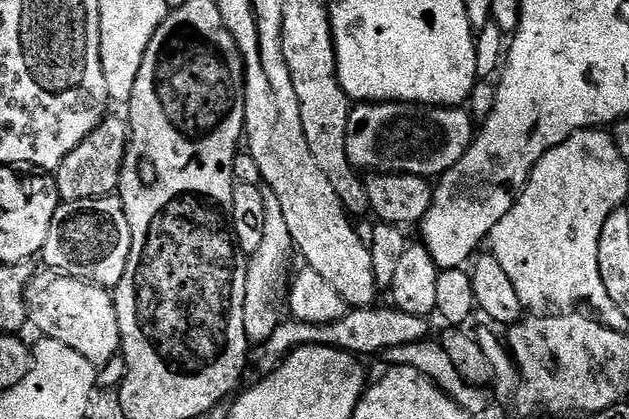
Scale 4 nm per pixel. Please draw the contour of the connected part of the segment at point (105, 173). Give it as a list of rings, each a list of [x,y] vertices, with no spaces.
[[[106,116],[55,170],[59,198],[63,202],[107,198],[117,192],[122,164],[129,146],[129,124],[125,118]]]

